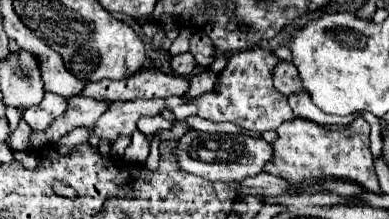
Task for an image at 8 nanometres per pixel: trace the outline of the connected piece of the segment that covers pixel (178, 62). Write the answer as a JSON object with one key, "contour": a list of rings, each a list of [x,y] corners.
{"contour":[[[184,52],[184,54],[178,54],[178,56],[170,58],[170,68],[178,76],[190,76],[190,72],[194,70],[194,66],[196,66],[196,62],[194,62],[194,58],[192,58],[190,52]]]}

